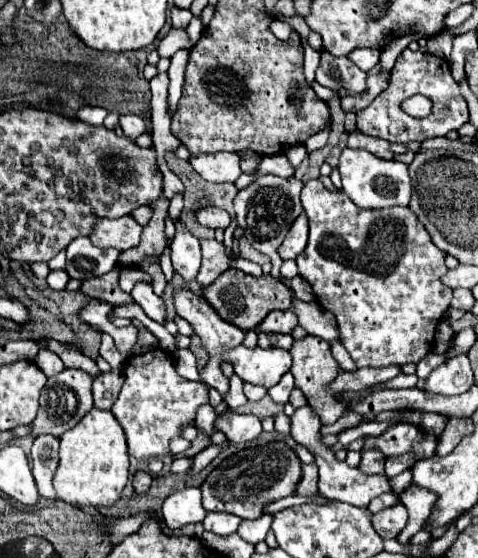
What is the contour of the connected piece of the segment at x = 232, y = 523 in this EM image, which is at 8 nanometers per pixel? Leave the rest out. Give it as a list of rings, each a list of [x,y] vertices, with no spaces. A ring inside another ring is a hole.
[[[208,512],[202,526],[206,532],[214,532],[218,536],[230,536],[238,530],[240,518],[225,512]]]

